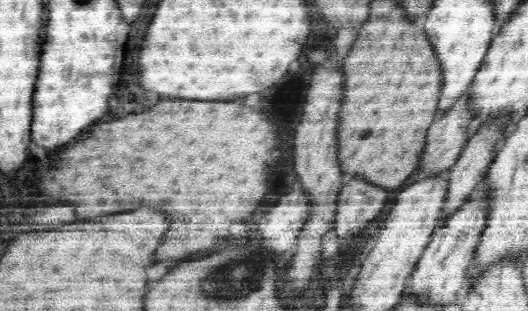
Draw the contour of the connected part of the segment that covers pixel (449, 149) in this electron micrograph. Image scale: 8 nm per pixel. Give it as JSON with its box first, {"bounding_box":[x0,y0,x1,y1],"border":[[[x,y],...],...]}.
{"bounding_box":[417,93,474,177],"border":[[[462,93],[462,97],[458,99],[452,105],[452,109],[448,111],[442,117],[436,117],[434,119],[434,123],[431,123],[430,131],[428,131],[426,136],[426,145],[424,149],[424,153],[421,155],[421,161],[417,165],[420,168],[420,173],[424,175],[424,177],[436,177],[436,175],[440,175],[442,171],[448,171],[450,167],[454,167],[462,149],[465,147],[468,137],[467,133],[472,133],[470,130],[470,125],[472,124],[472,119],[474,119],[474,112],[471,111],[471,107],[469,107],[471,103],[469,103],[469,93]]]}

